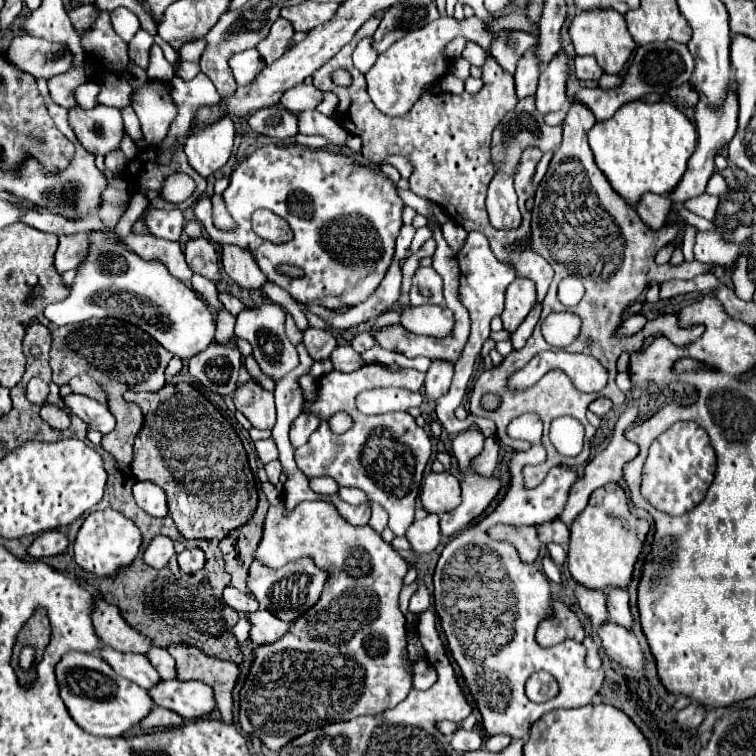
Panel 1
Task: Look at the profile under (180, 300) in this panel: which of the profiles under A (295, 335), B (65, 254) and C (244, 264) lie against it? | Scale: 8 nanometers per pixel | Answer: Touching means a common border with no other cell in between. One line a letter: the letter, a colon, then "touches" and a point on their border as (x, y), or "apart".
A: apart
B: touches (88, 250)
C: apart

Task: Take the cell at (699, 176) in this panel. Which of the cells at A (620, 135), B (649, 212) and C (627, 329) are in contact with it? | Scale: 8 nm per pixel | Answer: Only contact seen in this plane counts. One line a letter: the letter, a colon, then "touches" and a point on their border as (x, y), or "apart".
A: touches (688, 159)
B: touches (671, 200)
C: apart

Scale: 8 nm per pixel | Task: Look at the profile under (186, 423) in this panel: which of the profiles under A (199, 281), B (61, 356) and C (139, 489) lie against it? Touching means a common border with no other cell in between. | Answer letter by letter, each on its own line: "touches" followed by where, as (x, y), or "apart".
A: apart
B: touches (140, 410)
C: touches (160, 488)

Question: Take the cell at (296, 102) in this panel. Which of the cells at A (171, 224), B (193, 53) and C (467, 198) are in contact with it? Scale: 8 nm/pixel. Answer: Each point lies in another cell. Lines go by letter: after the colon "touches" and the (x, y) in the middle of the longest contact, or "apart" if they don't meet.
A: apart
B: apart
C: touches (318, 88)

